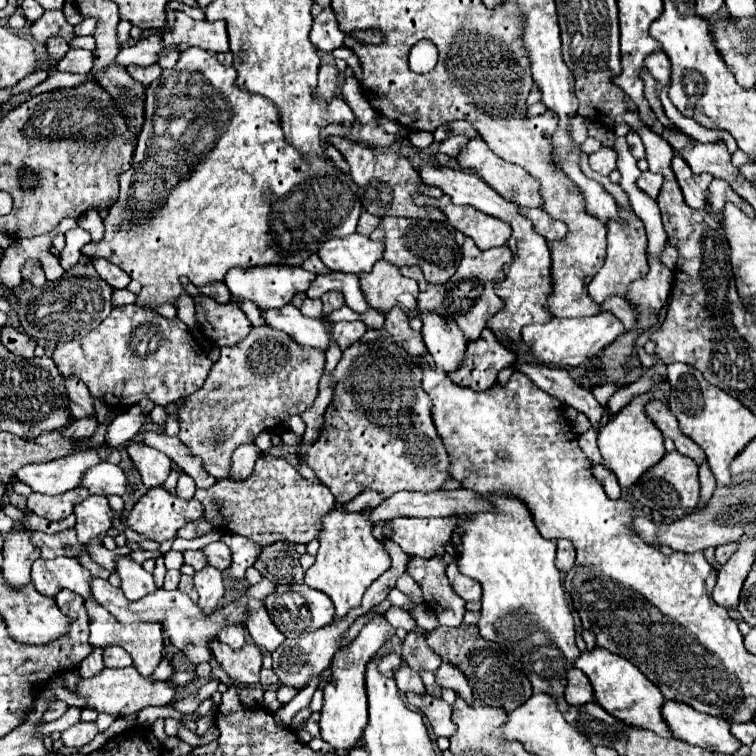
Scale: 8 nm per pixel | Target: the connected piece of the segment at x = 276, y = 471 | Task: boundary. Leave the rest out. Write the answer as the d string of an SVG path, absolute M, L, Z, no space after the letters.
M262 454L256 460L250 478L242 482L230 478L218 480L206 490L196 490L194 498L204 504L204 518L208 522L246 536L258 548L274 544L280 538L308 544L320 536L324 516L336 508L336 500L326 486L304 480L300 472L284 458L274 458L270 454Z

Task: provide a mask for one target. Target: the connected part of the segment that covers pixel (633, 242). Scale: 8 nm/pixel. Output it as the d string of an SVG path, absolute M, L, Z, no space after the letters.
M619 204L618 206L620 216L630 224L630 228L624 230L624 228L620 228L620 224L608 224L608 256L606 256L606 262L600 268L600 272L588 284L588 294L598 304L604 304L610 296L622 296L624 298L628 294L628 286L634 280L644 278L648 274L644 224L638 220L638 216L634 216L632 210L624 209Z

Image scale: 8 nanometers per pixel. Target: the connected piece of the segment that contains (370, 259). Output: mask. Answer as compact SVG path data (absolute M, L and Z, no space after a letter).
M350 234L346 238L332 238L320 248L320 260L334 272L360 274L382 258L384 244L374 242L362 234Z

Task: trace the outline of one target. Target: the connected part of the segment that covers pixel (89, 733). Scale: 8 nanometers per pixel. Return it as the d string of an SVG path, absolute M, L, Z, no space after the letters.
M78 722L78 724L74 724L62 732L62 742L64 742L64 746L70 746L70 748L82 748L96 734L98 734L98 728L94 728L94 724Z

